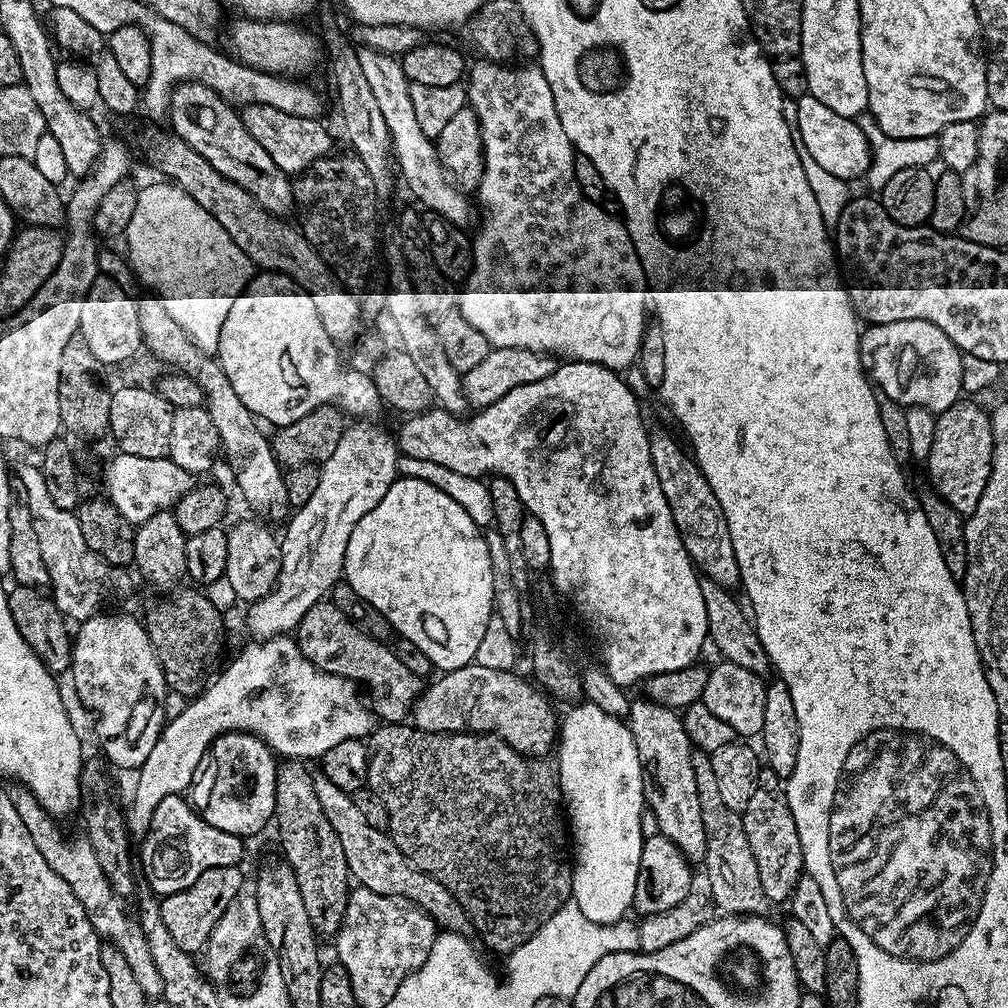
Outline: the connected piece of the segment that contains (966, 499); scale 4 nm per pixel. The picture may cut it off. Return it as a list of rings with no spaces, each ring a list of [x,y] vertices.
[[[957,402],[951,404],[945,412],[936,416],[936,429],[926,461],[931,487],[958,514],[969,517],[978,510],[978,501],[982,499],[982,490],[992,473],[992,451],[996,439],[992,433],[992,418],[976,404]]]

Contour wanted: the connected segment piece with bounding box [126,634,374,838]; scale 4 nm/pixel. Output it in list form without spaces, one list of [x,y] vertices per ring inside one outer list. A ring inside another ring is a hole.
[[[291,635],[273,636],[253,645],[214,684],[209,688],[207,685],[199,695],[189,699],[185,703],[188,705],[173,720],[171,717],[165,723],[158,742],[154,742],[154,750],[150,750],[146,762],[138,769],[137,776],[140,777],[136,780],[136,793],[132,796],[132,805],[126,808],[126,823],[133,837],[143,837],[148,831],[154,806],[158,806],[162,798],[181,795],[191,785],[212,743],[228,732],[251,732],[260,737],[273,753],[308,762],[311,756],[323,758],[326,750],[330,750],[330,746],[338,746],[338,742],[359,740],[373,731],[374,713],[365,701],[364,704],[360,701],[356,693],[357,681],[323,672],[314,666],[314,662],[302,654]]]

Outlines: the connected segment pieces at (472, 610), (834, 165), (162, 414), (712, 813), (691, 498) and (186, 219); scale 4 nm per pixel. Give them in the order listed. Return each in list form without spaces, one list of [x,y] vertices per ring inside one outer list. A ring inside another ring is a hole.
[[[406,476],[395,480],[390,490],[386,490],[382,502],[378,502],[378,506],[374,506],[374,510],[370,510],[370,514],[366,514],[366,518],[362,518],[358,526],[354,526],[354,534],[350,534],[350,542],[346,546],[343,579],[357,591],[368,607],[380,611],[403,639],[414,642],[414,646],[418,646],[418,650],[422,650],[422,654],[430,658],[433,669],[441,673],[453,672],[475,661],[478,642],[482,642],[482,634],[486,634],[486,626],[494,614],[494,574],[490,566],[490,550],[484,541],[484,532],[476,525],[474,518],[470,518],[470,514],[466,514],[466,510],[458,506],[455,495],[442,494],[438,486],[430,486],[430,482],[422,482],[418,478]]]
[[[803,95],[796,100],[798,141],[806,146],[811,155],[827,171],[847,182],[854,181],[855,176],[863,177],[872,162],[872,150],[866,134],[862,132],[857,121],[851,116],[834,114],[830,106],[822,106],[818,98]]]
[[[131,382],[125,383],[125,388],[116,388],[110,398],[110,422],[108,432],[116,439],[121,453],[137,458],[162,459],[172,455],[172,435],[178,430],[178,416],[172,404],[159,396],[155,387],[137,386]]]
[[[697,751],[692,757],[694,762],[694,774],[698,782],[698,802],[702,806],[702,822],[706,826],[706,854],[702,861],[702,867],[708,871],[707,891],[713,905],[718,906],[719,911],[734,916],[762,916],[770,908],[766,898],[766,890],[762,890],[762,878],[758,878],[758,865],[754,863],[754,854],[750,851],[750,841],[746,839],[746,826],[741,813],[730,810],[726,802],[722,802],[722,794],[718,791],[718,778],[714,778],[714,766],[709,753]]]
[[[653,427],[648,433],[648,441],[654,474],[658,474],[662,494],[666,494],[666,502],[672,511],[676,529],[684,540],[684,549],[688,551],[699,575],[718,582],[718,586],[723,588],[739,589],[740,567],[734,554],[734,542],[730,542],[730,526],[726,522],[726,514],[722,514],[722,502],[718,502],[714,490],[710,490],[710,482],[706,482],[699,464],[689,455],[683,443],[680,445],[662,428]]]
[[[168,182],[148,184],[136,193],[134,218],[130,229],[132,236],[132,256],[130,265],[137,277],[156,288],[167,284],[180,284],[183,280],[196,280],[200,292],[187,292],[180,288],[172,297],[164,300],[166,310],[182,330],[198,346],[198,350],[215,354],[222,334],[222,322],[230,314],[233,297],[212,292],[220,288],[224,280],[228,284],[243,285],[249,279],[250,261],[238,250],[238,246],[228,239],[225,232],[213,221],[194,198]]]

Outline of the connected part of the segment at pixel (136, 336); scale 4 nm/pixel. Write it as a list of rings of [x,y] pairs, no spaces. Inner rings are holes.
[[[98,278],[94,281],[86,294],[86,302],[82,302],[82,322],[80,323],[79,337],[90,346],[94,358],[98,358],[98,362],[102,362],[105,366],[127,365],[139,353],[136,351],[141,351],[144,339],[142,338],[142,326],[138,326],[136,302],[137,297],[135,295],[126,294],[125,291],[118,288],[115,282],[105,278]]]

